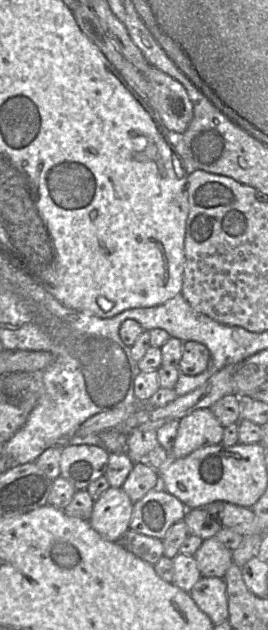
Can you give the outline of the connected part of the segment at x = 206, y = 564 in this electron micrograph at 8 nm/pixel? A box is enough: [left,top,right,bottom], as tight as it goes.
[193,537,233,578]

